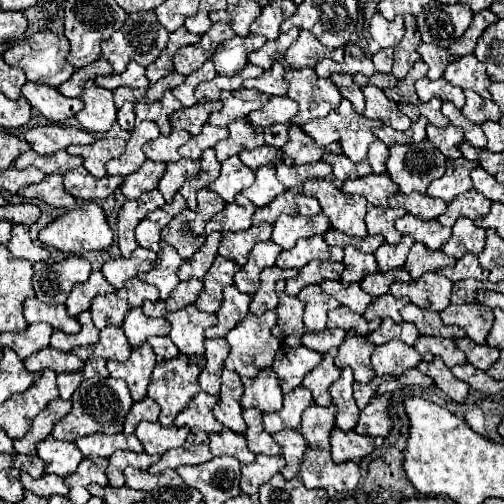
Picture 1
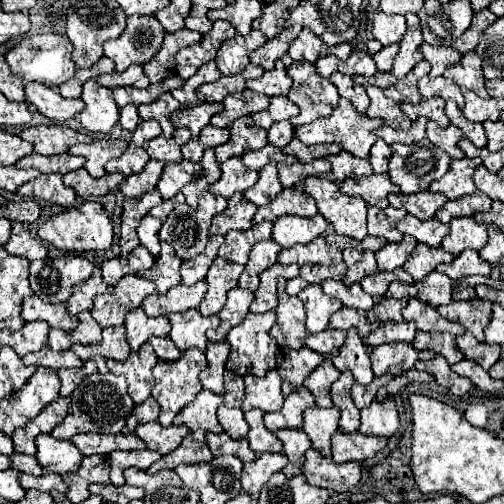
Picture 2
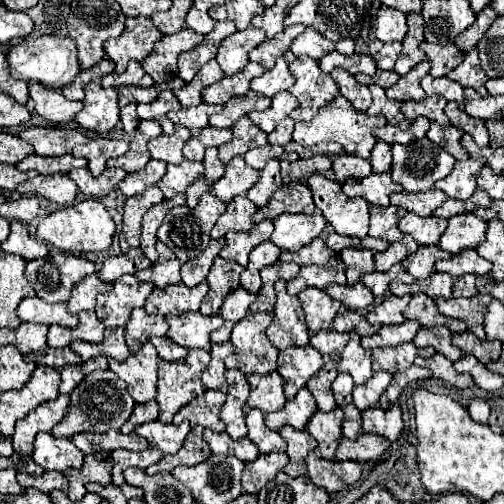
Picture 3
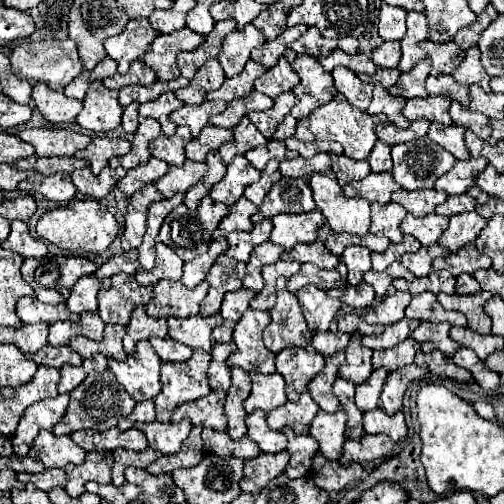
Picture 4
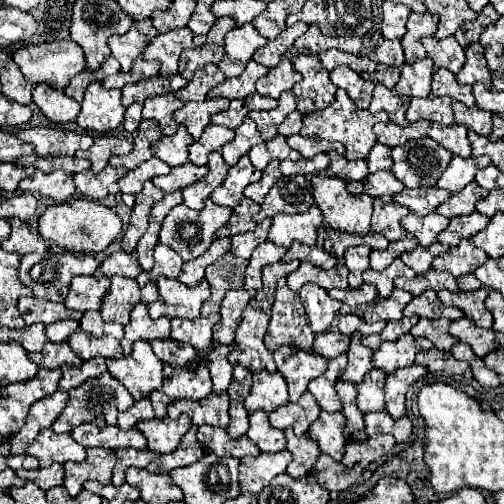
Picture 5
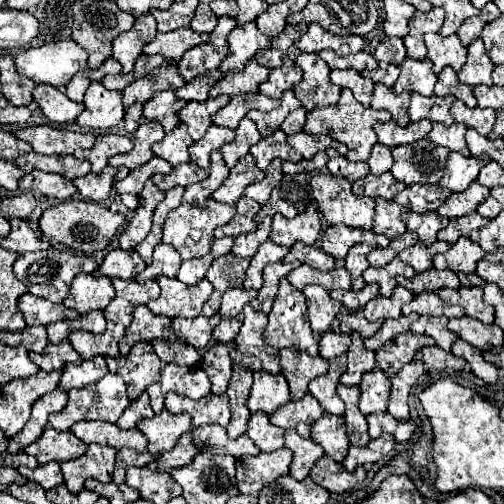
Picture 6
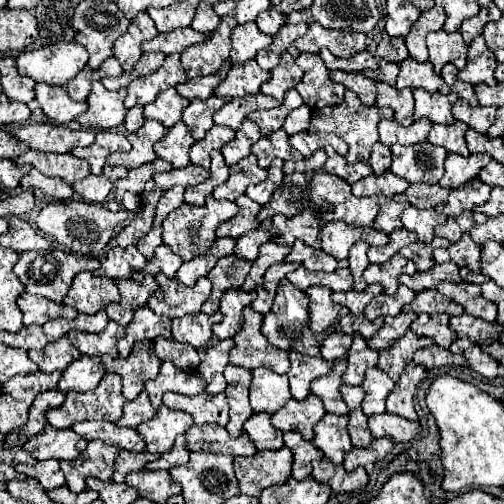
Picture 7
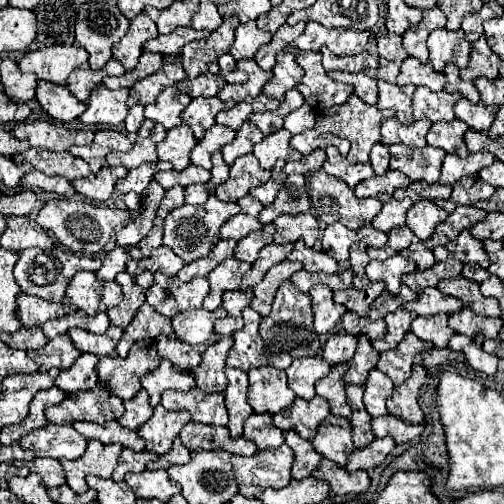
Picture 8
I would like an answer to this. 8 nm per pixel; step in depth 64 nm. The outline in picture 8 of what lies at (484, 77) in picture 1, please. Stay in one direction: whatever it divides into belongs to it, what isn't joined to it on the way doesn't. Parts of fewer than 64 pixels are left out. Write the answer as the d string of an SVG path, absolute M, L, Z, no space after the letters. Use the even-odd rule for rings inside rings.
M480 36L474 44L472 44L472 54L470 54L470 62L468 68L460 70L460 76L464 80L474 80L478 76L488 76L488 78L496 78L498 76L498 66L500 66L500 56L496 56L492 52L492 48L486 44L486 36Z

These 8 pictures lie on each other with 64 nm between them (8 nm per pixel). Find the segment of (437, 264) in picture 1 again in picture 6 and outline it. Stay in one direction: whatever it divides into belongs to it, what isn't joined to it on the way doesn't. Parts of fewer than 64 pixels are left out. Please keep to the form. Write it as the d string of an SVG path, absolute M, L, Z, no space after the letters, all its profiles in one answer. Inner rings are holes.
M438 240L438 242L434 242L432 246L424 246L424 244L414 244L412 248L406 248L404 252L400 252L398 256L406 262L406 264L410 264L410 266L414 266L414 270L416 272L424 272L424 270L428 270L428 268L432 268L432 256L436 254L436 252L446 252L450 246L446 244L446 242L442 242L442 240Z

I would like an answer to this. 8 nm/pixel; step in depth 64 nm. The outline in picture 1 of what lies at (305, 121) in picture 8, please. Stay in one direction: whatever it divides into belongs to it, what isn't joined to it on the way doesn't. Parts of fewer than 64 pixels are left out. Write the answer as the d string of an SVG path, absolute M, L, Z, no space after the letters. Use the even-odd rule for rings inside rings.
M272 124L270 128L264 130L266 144L274 148L282 148L288 142L288 124Z

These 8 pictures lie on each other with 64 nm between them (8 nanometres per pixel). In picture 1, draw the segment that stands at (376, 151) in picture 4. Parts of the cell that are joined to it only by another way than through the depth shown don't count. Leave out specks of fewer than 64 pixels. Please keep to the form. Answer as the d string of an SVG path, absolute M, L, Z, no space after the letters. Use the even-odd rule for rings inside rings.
M376 140L368 150L368 160L376 174L384 174L388 162L388 146L382 140Z

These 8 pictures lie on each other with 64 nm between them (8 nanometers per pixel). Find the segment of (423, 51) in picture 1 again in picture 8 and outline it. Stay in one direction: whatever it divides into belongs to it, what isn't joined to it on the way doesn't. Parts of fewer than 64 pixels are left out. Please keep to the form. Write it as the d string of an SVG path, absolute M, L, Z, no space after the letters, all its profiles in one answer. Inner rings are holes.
M436 30L428 36L428 50L430 50L430 64L436 72L442 72L448 62L454 62L458 68L464 68L470 60L472 44L466 40L464 30Z

